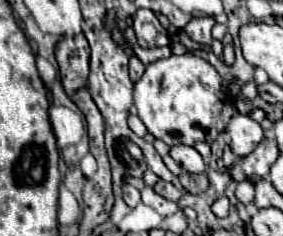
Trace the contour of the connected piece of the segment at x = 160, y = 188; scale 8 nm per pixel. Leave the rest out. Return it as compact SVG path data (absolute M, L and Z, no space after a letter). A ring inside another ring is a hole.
M159 180L154 186L155 192L164 196L165 198L177 202L178 201L178 189L171 183L167 183L163 180ZM170 195L170 197L169 197ZM168 196L168 197L167 197Z

